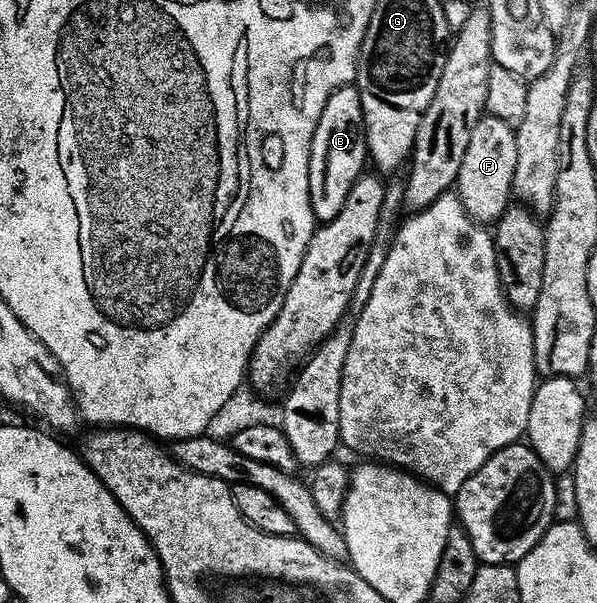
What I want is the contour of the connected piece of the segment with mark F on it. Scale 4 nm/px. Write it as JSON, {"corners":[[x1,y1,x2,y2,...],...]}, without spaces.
{"corners":[[483,115,469,135,469,145,461,161,460,173,453,186,468,215,480,223,494,223,512,204,511,183,516,170,517,139,515,129,505,119]]}

